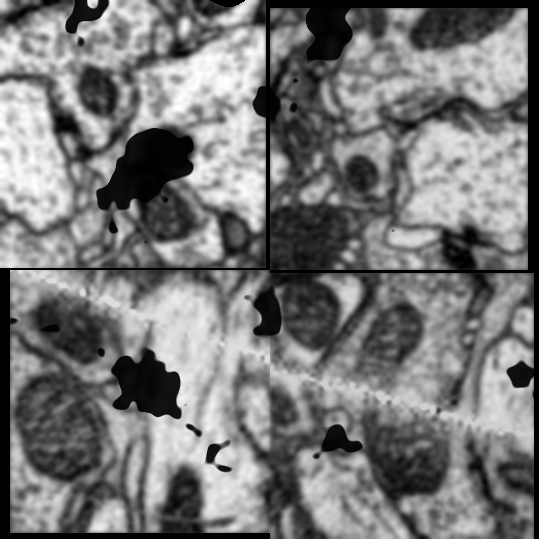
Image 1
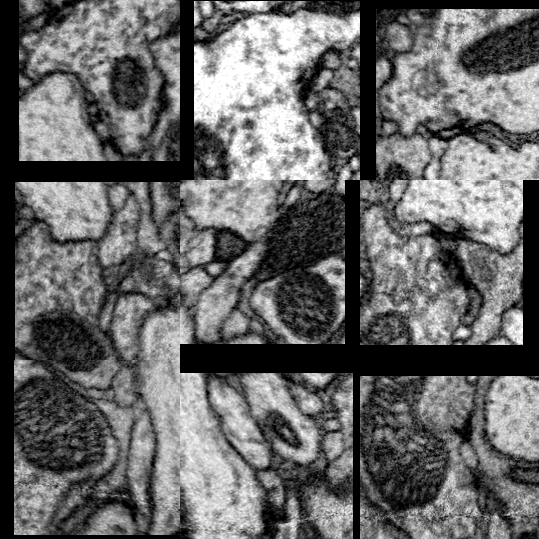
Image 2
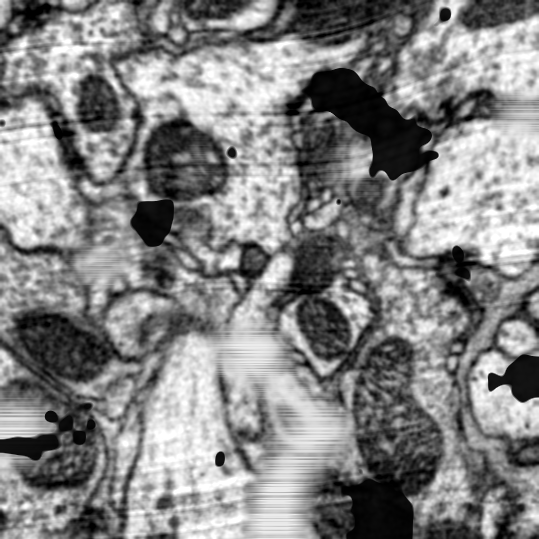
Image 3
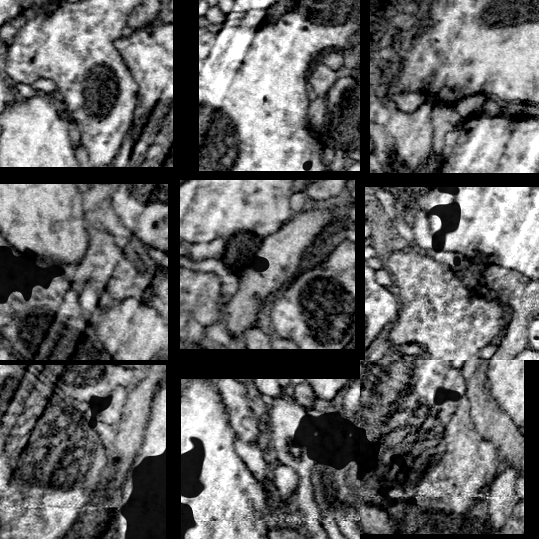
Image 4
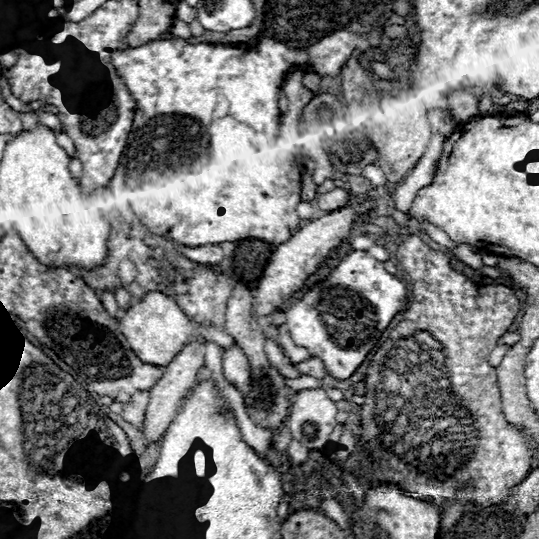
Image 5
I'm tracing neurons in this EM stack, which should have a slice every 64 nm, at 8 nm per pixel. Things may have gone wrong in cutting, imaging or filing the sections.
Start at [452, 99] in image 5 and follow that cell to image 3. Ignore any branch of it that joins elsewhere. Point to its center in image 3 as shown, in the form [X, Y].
[466, 109]

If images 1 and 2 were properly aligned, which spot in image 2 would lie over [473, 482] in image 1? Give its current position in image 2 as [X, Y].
[466, 484]

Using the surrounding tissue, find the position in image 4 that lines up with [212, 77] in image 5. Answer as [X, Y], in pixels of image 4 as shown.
[236, 62]

